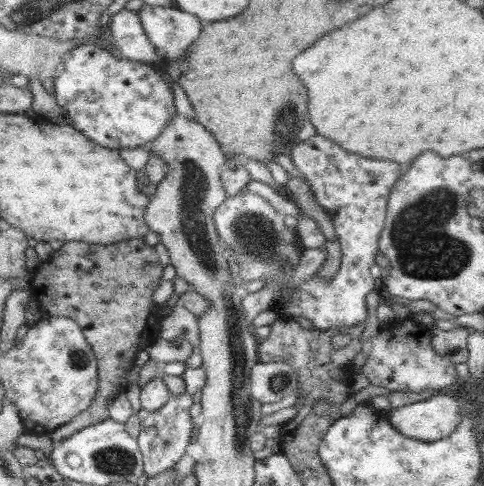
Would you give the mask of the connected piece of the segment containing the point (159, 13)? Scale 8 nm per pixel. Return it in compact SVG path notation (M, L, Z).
M144 5L139 12L150 38L165 53L167 60L182 61L187 58L189 48L204 29L199 17L178 6Z

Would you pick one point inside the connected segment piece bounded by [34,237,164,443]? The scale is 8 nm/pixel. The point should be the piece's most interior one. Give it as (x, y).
(109, 289)

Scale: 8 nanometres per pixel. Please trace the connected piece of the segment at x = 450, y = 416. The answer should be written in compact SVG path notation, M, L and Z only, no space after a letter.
M436 392L431 398L392 409L389 423L404 436L421 441L437 441L455 431L462 420L457 396Z

